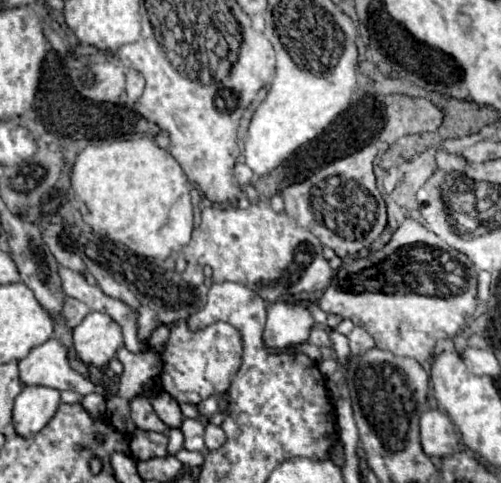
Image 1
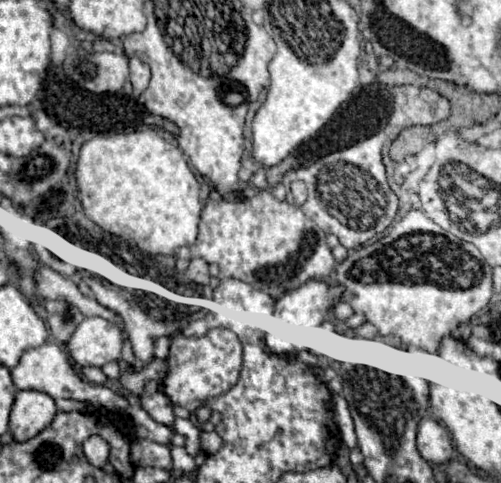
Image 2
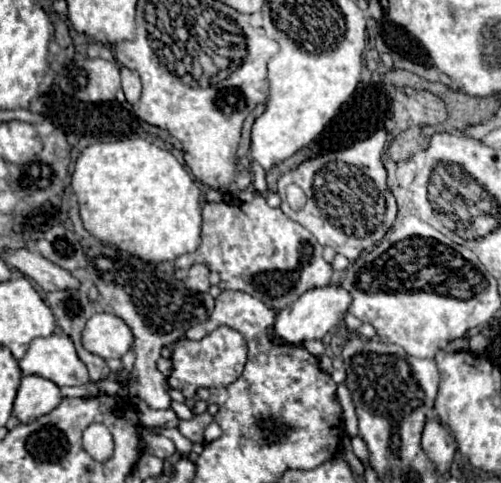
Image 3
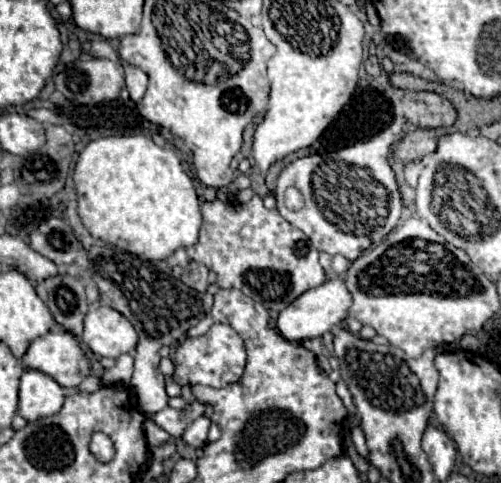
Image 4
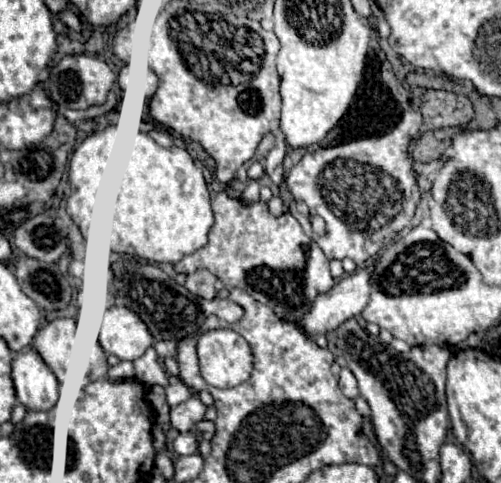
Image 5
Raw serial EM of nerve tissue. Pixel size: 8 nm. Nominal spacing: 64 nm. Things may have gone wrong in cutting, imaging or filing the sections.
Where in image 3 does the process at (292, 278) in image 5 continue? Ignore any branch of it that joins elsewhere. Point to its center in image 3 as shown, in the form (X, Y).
(256, 248)

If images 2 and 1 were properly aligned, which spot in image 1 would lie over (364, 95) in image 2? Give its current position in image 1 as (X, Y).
(364, 102)

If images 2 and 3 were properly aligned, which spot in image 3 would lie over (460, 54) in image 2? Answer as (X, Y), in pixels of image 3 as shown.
(452, 60)

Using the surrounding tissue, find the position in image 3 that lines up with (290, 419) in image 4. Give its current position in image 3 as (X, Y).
(290, 417)

